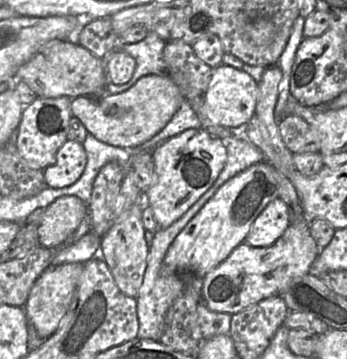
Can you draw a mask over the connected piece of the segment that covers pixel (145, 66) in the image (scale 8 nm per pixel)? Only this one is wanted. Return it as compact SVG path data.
M149 32L142 41L135 44L120 44L118 48L136 61L134 74L124 85L114 85L108 82L105 94L117 95L130 89L140 78L147 75L166 75L166 65L163 51L166 42L157 34Z

